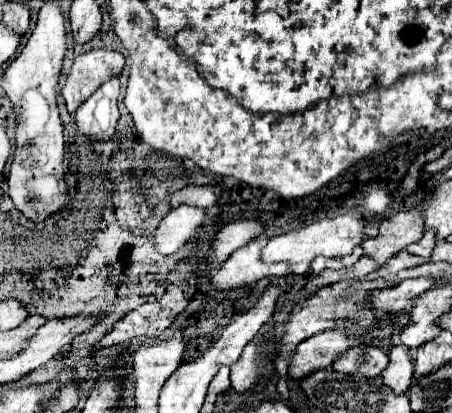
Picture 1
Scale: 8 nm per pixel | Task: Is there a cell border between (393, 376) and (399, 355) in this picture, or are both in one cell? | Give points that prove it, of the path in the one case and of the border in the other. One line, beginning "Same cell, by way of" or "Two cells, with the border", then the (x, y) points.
Same cell, by way of (403, 366)

